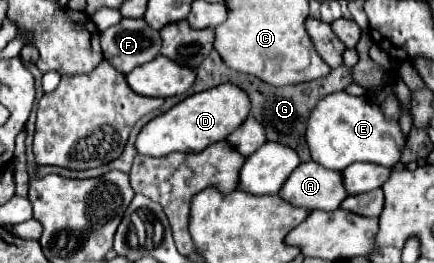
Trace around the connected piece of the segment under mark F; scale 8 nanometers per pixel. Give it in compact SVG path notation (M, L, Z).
M121 19L101 33L101 49L105 61L127 75L159 55L161 37L143 19Z

